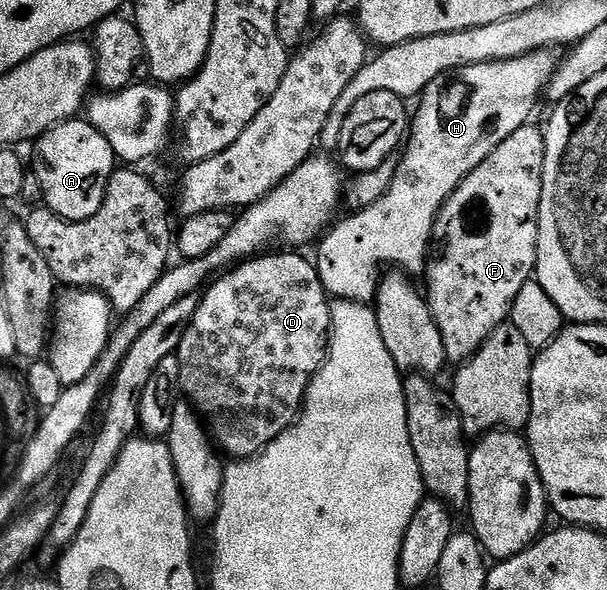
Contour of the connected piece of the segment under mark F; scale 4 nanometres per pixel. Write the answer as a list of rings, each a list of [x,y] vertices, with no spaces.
[[[529,123],[514,131],[510,139],[503,141],[479,167],[470,171],[436,216],[432,240],[436,245],[440,244],[440,253],[433,252],[426,265],[426,296],[434,323],[438,323],[438,331],[442,331],[442,343],[449,362],[470,360],[480,350],[481,343],[511,318],[518,291],[533,280],[536,272],[544,134],[534,126]]]

